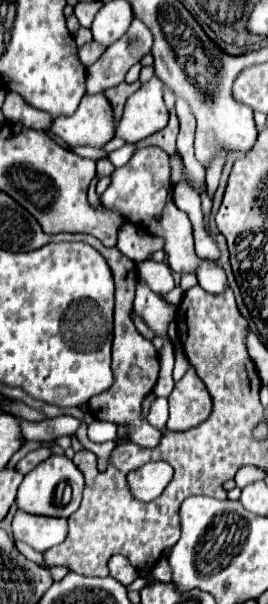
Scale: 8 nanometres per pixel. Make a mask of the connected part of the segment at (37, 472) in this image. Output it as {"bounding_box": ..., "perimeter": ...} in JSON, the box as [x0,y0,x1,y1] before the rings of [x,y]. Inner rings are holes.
{"bounding_box":[16,455,84,517],"perimeter":[[[52,455],[50,459],[40,463],[40,467],[36,467],[34,471],[30,471],[24,477],[24,481],[18,489],[16,507],[24,513],[30,513],[30,515],[70,517],[80,505],[82,489],[84,489],[84,477],[76,469],[76,465],[64,455]]]}

